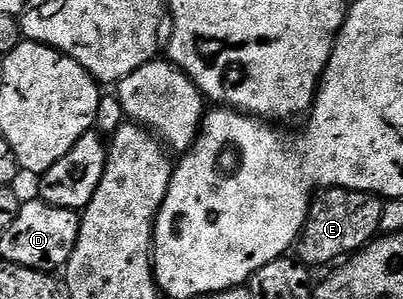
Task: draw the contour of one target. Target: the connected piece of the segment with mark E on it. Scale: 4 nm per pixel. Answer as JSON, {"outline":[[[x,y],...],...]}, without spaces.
{"outline":[[[343,187],[323,190],[311,202],[306,224],[298,235],[297,262],[315,269],[314,267],[322,267],[325,263],[337,264],[354,252],[361,251],[367,243],[374,242],[382,231],[382,205],[383,200],[379,196],[370,195],[366,191],[353,191]]]}

